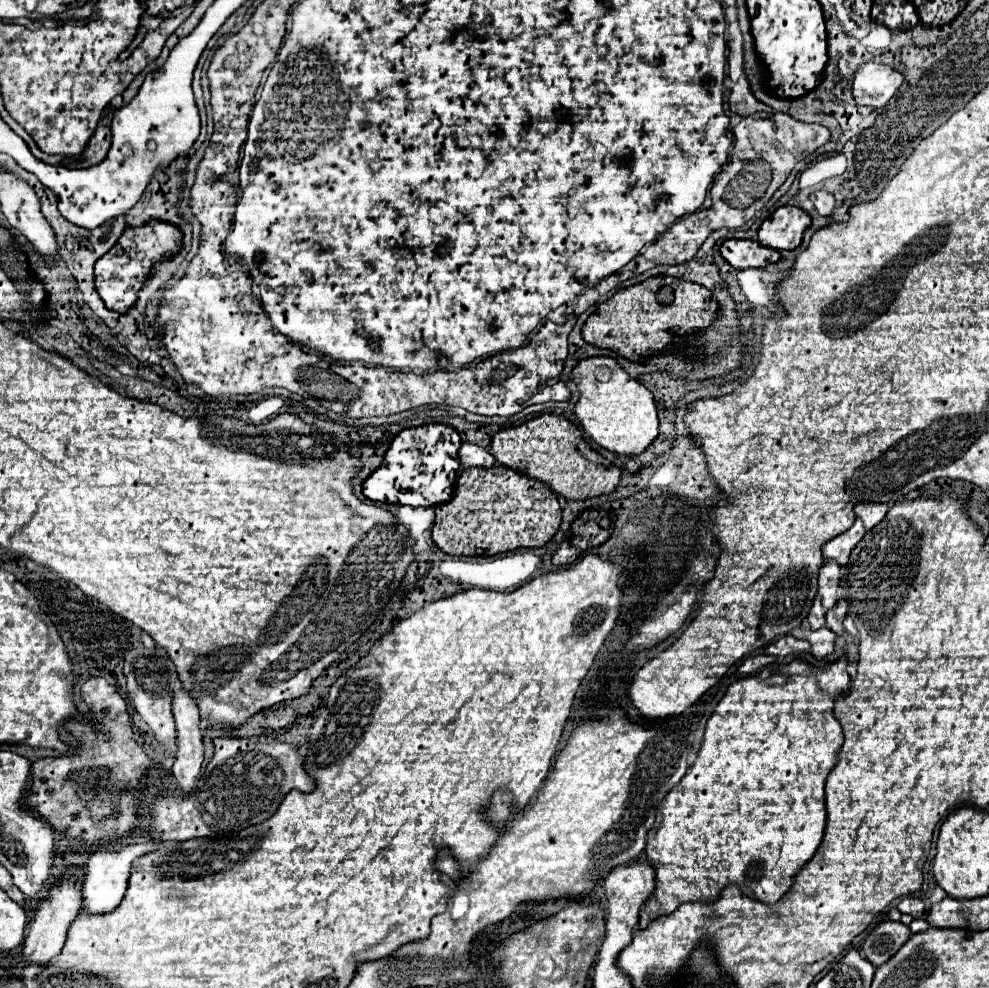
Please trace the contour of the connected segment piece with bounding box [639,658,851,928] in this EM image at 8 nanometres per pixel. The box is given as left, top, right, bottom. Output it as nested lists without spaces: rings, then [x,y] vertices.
[[[839,658],[837,662],[829,664],[829,668],[825,668],[825,670],[815,670],[807,662],[793,660],[791,664],[785,664],[781,668],[781,672],[771,674],[769,682],[767,682],[767,678],[761,680],[759,674],[751,674],[751,676],[745,676],[745,678],[733,682],[727,688],[727,694],[721,698],[721,702],[717,704],[715,712],[711,714],[711,718],[705,726],[705,738],[703,738],[695,764],[689,768],[689,772],[683,776],[683,780],[675,788],[671,788],[667,792],[667,796],[661,800],[661,804],[657,806],[659,820],[655,820],[655,824],[647,832],[645,858],[655,868],[655,890],[649,896],[649,900],[641,906],[641,912],[639,912],[641,928],[645,928],[649,922],[657,920],[663,914],[671,914],[683,902],[711,902],[713,898],[719,896],[719,892],[725,888],[725,884],[739,884],[747,896],[761,900],[765,904],[775,904],[791,888],[793,878],[803,868],[803,864],[807,864],[813,858],[815,850],[819,848],[819,844],[823,840],[823,828],[825,828],[825,818],[827,818],[825,780],[827,780],[829,772],[833,770],[833,766],[837,764],[837,752],[841,750],[841,744],[843,744],[843,730],[841,730],[841,724],[837,722],[837,718],[833,716],[833,708],[835,708],[835,698],[839,694],[847,692],[849,682],[851,680],[847,674],[845,658]]]

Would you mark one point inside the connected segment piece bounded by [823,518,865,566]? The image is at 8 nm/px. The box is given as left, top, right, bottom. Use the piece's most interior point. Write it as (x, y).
(838, 549)

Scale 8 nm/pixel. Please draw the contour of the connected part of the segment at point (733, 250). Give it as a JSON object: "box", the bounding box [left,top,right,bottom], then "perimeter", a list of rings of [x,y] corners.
{"box":[721,240,781,270],"perimeter":[[[725,240],[721,246],[721,254],[737,270],[765,268],[767,264],[781,258],[779,250],[761,246],[755,240]]]}

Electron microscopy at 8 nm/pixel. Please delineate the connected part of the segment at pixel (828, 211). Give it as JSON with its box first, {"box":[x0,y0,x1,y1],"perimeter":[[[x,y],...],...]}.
{"box":[811,192,835,216],"perimeter":[[[813,192],[811,202],[821,216],[831,216],[835,210],[835,198],[829,192]]]}

